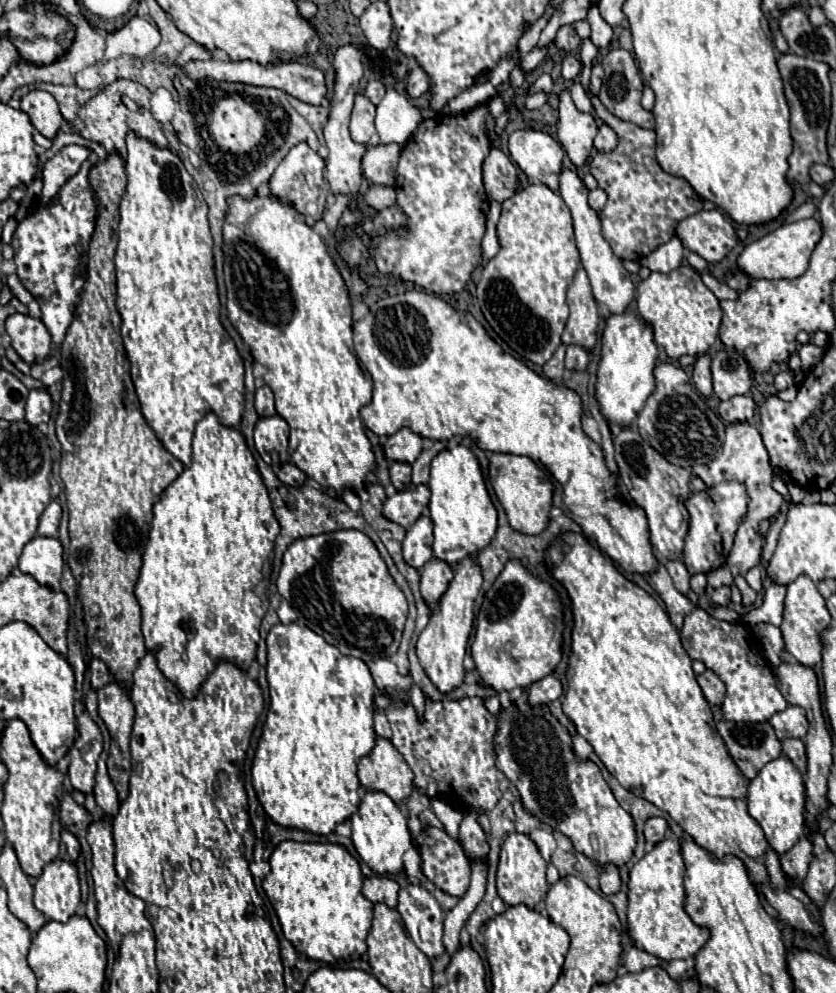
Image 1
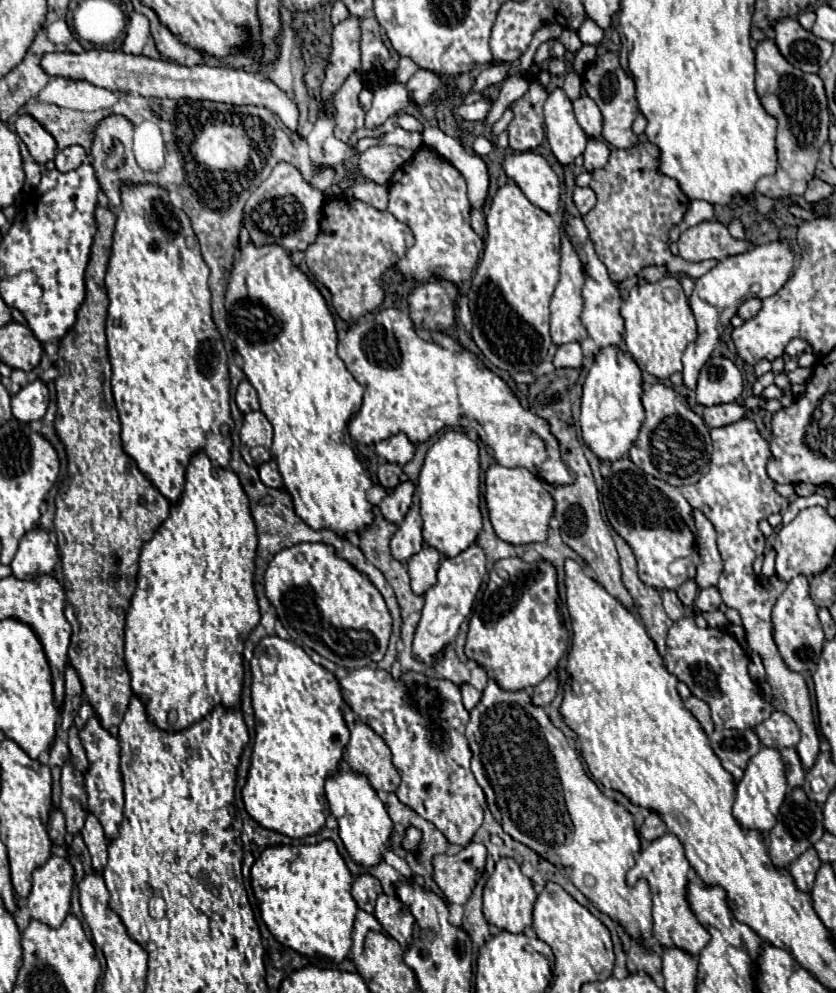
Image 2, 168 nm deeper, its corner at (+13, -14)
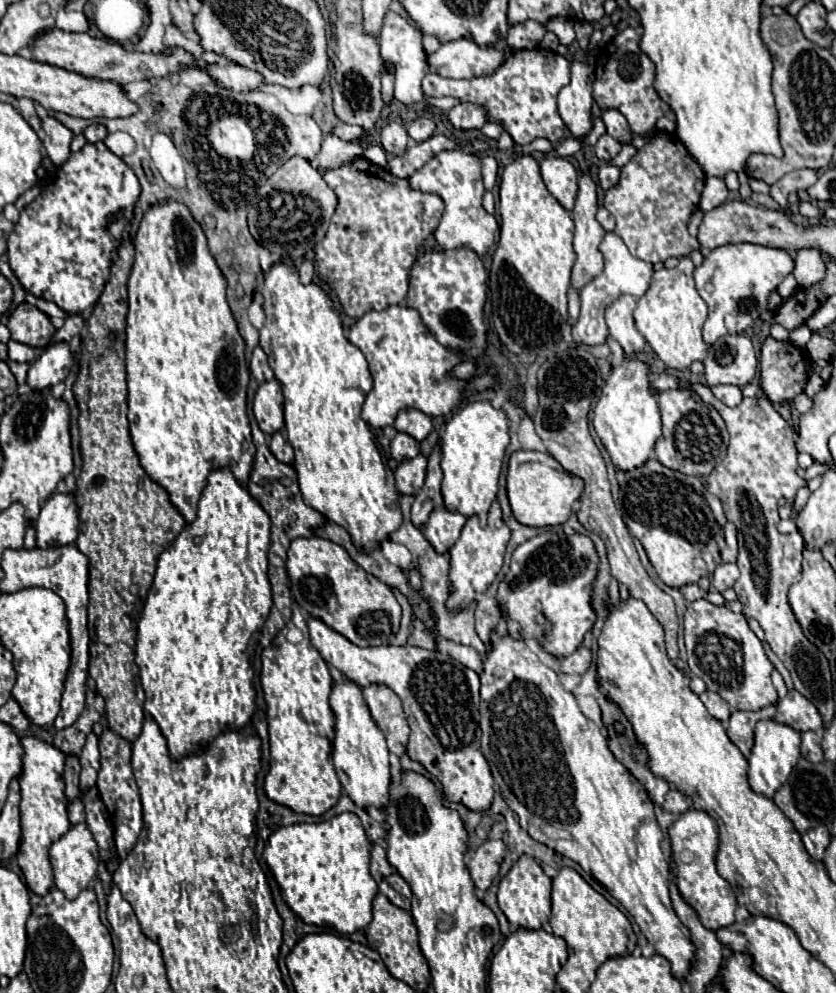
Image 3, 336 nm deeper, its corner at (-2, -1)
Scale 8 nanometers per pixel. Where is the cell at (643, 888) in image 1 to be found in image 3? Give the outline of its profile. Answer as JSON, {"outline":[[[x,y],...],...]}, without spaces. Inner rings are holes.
{"outline":[[[689,808],[669,828],[669,840],[671,840],[673,860],[677,868],[679,890],[683,898],[697,910],[703,926],[709,930],[717,930],[717,928],[733,924],[735,922],[733,912],[737,908],[735,892],[731,884],[717,874],[717,868],[715,868],[715,856],[719,850],[719,828],[715,818],[711,818],[703,810]]]}

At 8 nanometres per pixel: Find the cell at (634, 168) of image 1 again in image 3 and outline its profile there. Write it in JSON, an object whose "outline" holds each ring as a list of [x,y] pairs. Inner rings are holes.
{"outline":[[[655,132],[649,146],[641,148],[637,156],[621,168],[621,178],[617,186],[605,192],[603,206],[613,214],[617,222],[615,234],[625,242],[631,256],[655,264],[671,256],[689,256],[693,248],[699,248],[699,242],[687,232],[687,222],[697,210],[705,186],[705,172],[673,134]]]}

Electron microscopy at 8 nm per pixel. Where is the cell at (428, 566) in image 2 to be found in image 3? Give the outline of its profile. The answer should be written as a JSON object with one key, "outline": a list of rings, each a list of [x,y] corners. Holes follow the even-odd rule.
{"outline":[[[437,506],[431,512],[431,518],[423,528],[423,534],[437,552],[447,552],[459,538],[465,522],[467,518],[463,518],[463,514],[451,514],[449,510],[443,510],[443,506]]]}

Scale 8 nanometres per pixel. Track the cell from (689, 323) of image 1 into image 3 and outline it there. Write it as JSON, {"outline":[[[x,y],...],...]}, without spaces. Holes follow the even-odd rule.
{"outline":[[[687,256],[673,270],[657,270],[653,274],[651,288],[637,300],[637,308],[633,312],[637,330],[645,336],[655,354],[675,370],[689,368],[691,362],[707,356],[707,344],[701,338],[701,328],[707,320],[707,304],[695,290],[693,268],[691,258]]]}

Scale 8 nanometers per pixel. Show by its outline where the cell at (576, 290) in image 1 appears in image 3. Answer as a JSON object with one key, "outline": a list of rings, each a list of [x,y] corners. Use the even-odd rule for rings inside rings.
{"outline":[[[581,172],[579,176],[579,194],[577,194],[577,202],[575,202],[575,208],[571,212],[573,216],[573,222],[575,222],[575,240],[573,240],[573,248],[577,252],[577,260],[575,260],[575,266],[573,266],[573,274],[571,274],[571,286],[575,288],[581,288],[585,286],[591,278],[595,278],[597,274],[601,274],[603,270],[603,256],[599,252],[599,244],[605,236],[605,230],[603,226],[597,222],[595,214],[597,214],[597,182],[593,180],[593,176],[589,172]]]}

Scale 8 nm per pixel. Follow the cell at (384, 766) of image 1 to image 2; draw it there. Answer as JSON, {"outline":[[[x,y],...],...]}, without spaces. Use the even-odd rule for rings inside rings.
{"outline":[[[362,721],[350,723],[350,743],[344,761],[352,771],[366,775],[376,791],[394,793],[400,785],[400,775],[392,765],[390,749]]]}

